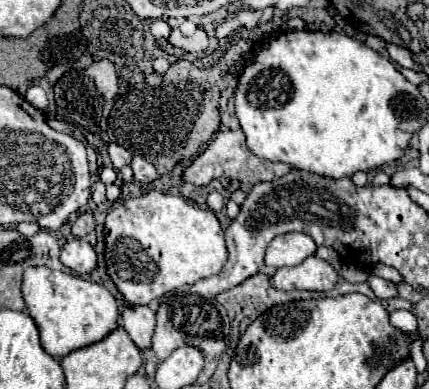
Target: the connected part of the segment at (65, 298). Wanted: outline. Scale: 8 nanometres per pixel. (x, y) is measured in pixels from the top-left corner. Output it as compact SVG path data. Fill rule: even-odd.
M28 267L22 277L22 297L28 315L38 325L42 349L56 359L62 359L74 349L100 341L118 327L118 305L116 299L106 291L106 287L84 281L64 271L52 271L48 267Z

